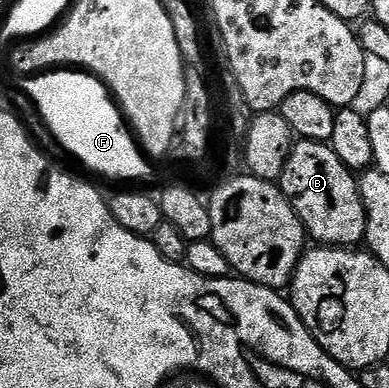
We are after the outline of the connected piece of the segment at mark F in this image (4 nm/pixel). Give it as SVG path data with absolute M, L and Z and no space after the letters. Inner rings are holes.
M57 68L24 79L25 94L33 102L53 102L49 114L57 118L61 134L57 142L65 146L85 166L106 174L109 178L145 178L149 174L150 159L143 153L136 137L131 133L120 109L114 108L115 98L100 78L77 68ZM113 109L110 114L101 110Z

